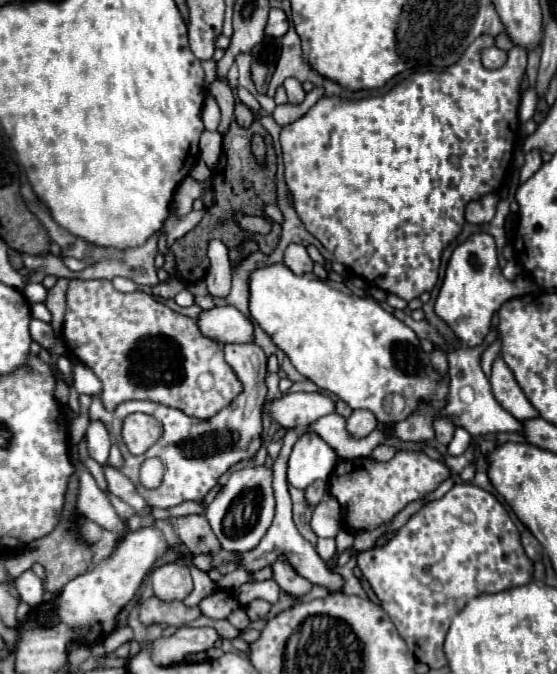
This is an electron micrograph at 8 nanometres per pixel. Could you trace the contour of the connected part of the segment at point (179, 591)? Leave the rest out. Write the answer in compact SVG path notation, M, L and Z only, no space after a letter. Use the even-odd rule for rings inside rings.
M167 563L151 573L153 581L153 593L161 601L183 601L191 589L191 575L185 565L179 563Z

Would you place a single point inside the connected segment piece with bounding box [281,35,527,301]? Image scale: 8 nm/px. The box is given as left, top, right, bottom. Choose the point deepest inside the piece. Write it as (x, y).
(382, 182)

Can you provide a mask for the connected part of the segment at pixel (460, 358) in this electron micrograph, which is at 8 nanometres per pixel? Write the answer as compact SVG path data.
M498 312L492 318L492 331L487 335L485 343L479 347L463 347L459 351L449 351L447 353L447 361L449 361L449 397L447 397L447 407L443 409L445 415L449 415L453 419L453 423L457 427L465 427L473 437L477 435L485 435L485 433L523 433L523 423L517 421L509 411L505 411L493 397L491 393L491 385L487 381L487 377L481 371L479 365L479 355L483 353L485 345L489 345L491 341L497 338L497 326L499 322Z

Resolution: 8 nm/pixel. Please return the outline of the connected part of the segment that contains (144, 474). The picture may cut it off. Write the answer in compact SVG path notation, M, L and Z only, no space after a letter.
M147 459L141 467L141 485L145 489L157 489L161 485L165 467L159 459Z

